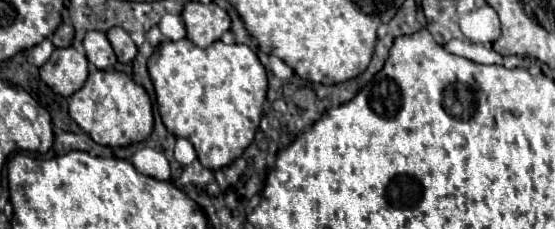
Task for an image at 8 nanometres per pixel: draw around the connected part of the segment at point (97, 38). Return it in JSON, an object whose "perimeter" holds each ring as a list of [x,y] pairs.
{"perimeter":[[[91,30],[85,34],[85,40],[83,40],[83,46],[85,46],[85,54],[87,54],[87,60],[97,66],[99,70],[107,70],[109,66],[115,66],[117,62],[117,56],[109,44],[109,38],[99,32],[99,30]]]}

